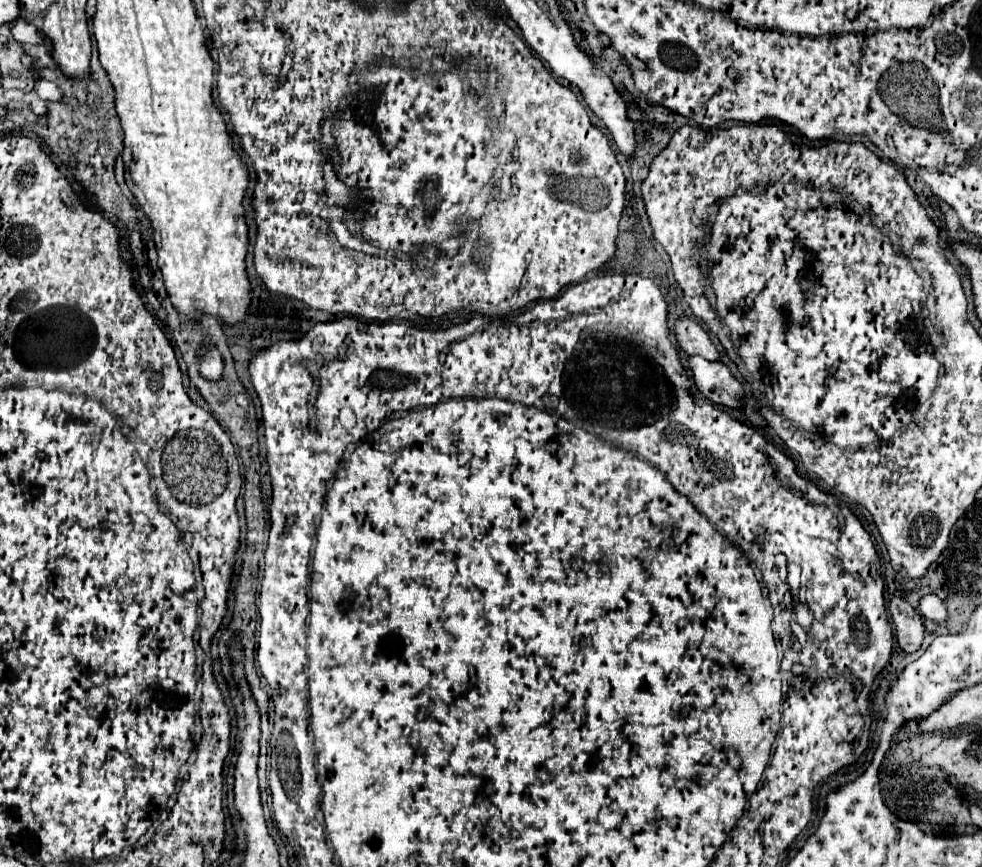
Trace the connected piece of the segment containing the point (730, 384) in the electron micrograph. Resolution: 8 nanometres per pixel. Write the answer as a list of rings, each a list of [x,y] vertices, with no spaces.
[[[699,355],[687,357],[689,369],[693,371],[693,379],[697,389],[711,399],[713,403],[721,403],[727,407],[739,407],[739,397],[743,395],[741,383],[731,375],[729,367],[715,361],[705,361]]]

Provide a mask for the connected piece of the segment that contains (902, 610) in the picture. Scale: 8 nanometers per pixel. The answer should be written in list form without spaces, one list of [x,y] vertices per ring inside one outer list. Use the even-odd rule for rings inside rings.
[[[893,597],[889,601],[889,613],[893,619],[893,627],[895,627],[895,637],[899,647],[905,653],[913,653],[921,647],[923,643],[923,623],[921,617],[917,615],[917,611],[901,597]]]

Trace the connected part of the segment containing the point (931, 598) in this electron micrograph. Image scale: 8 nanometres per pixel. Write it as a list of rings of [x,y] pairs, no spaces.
[[[925,595],[921,597],[919,601],[919,611],[925,619],[931,619],[931,621],[945,621],[947,619],[947,609],[943,605],[943,601],[937,597],[937,595]]]

